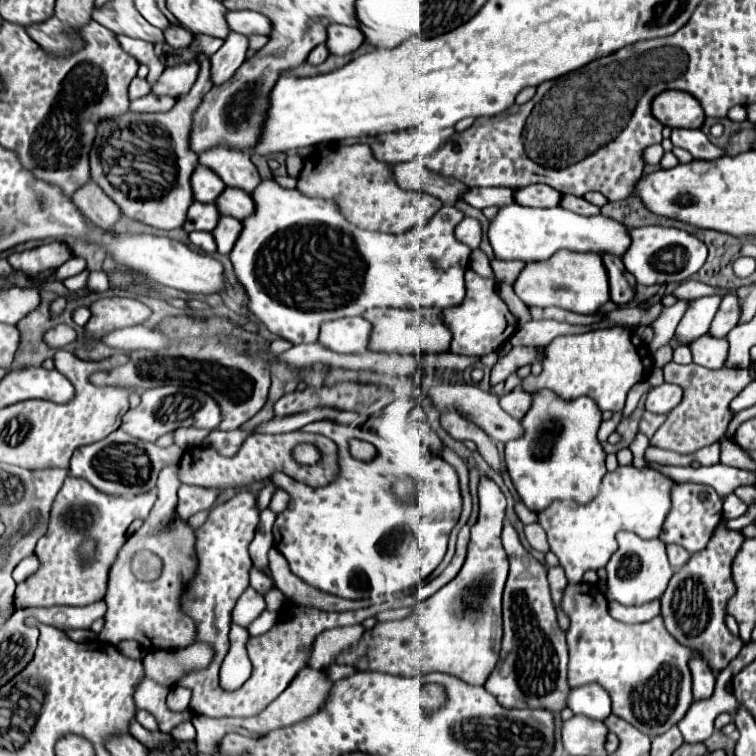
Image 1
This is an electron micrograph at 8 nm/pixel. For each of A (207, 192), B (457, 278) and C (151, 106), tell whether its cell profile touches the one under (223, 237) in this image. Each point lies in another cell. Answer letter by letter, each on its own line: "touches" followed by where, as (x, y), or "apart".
A: apart
B: touches (237, 238)
C: apart

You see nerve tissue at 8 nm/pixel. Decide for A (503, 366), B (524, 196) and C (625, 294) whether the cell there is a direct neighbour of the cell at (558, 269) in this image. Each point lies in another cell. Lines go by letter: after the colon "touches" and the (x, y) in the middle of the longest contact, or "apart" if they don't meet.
A: apart
B: apart
C: touches (607, 275)

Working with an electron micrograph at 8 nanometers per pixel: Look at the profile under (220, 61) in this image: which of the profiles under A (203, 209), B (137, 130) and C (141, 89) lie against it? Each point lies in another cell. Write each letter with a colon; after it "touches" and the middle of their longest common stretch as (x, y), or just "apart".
A: apart
B: touches (210, 71)
C: apart

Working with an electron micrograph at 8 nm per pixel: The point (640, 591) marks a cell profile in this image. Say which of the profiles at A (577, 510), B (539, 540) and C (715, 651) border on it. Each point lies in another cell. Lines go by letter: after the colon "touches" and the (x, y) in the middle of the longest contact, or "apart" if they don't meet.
A: touches (617, 542)
B: apart
C: touches (667, 585)

